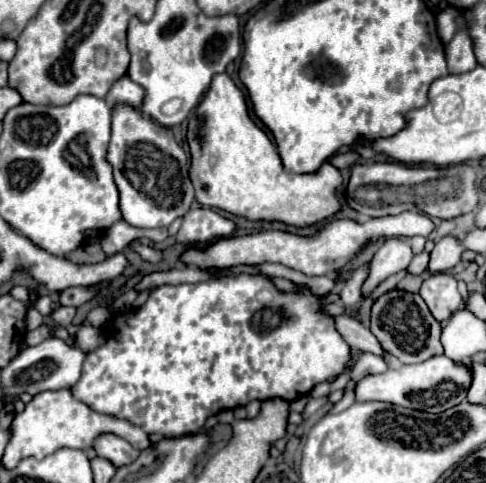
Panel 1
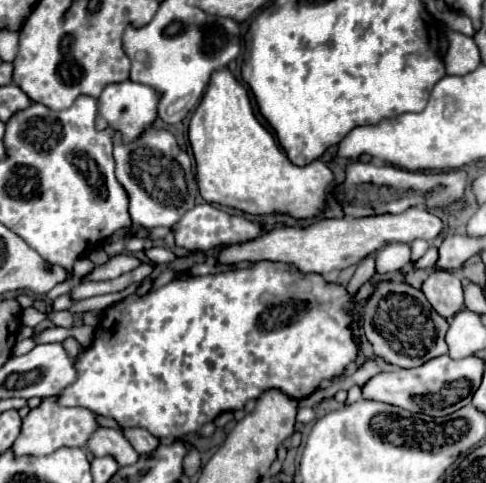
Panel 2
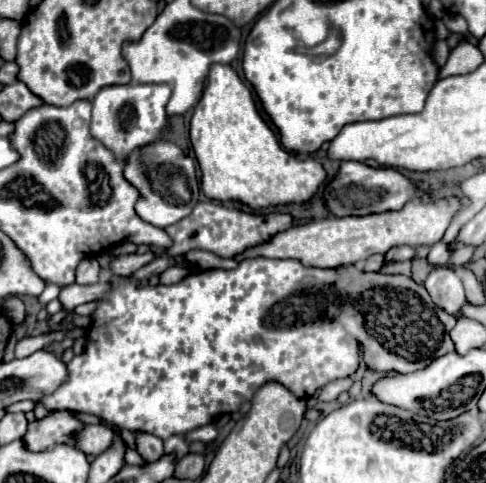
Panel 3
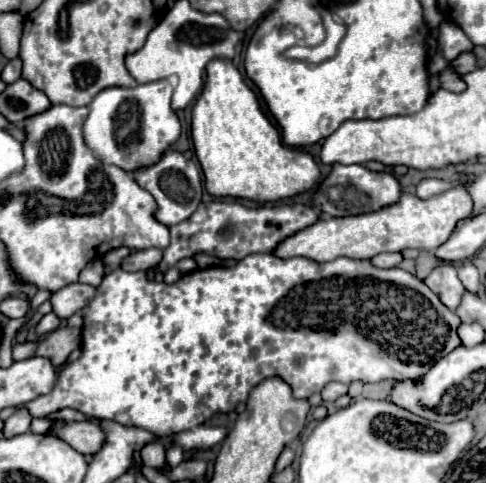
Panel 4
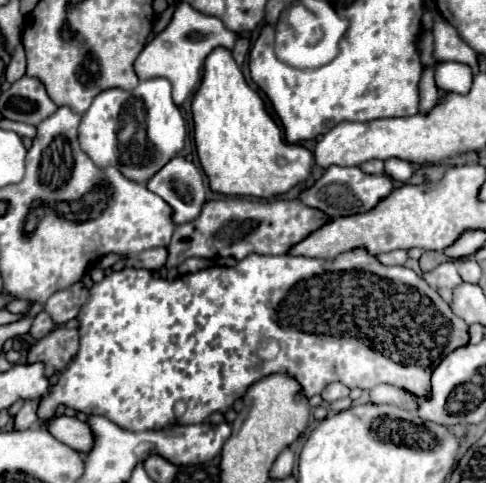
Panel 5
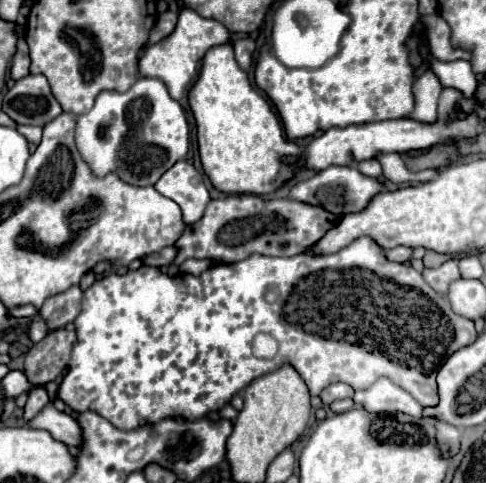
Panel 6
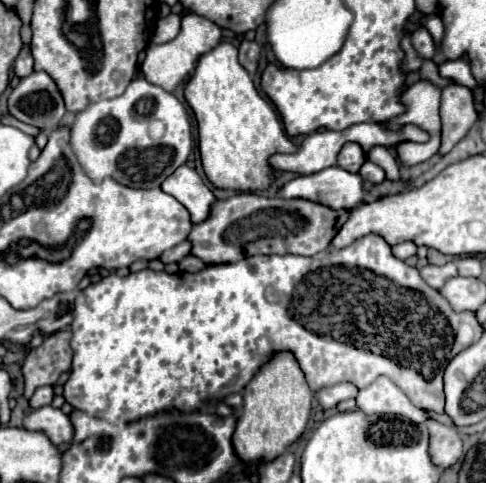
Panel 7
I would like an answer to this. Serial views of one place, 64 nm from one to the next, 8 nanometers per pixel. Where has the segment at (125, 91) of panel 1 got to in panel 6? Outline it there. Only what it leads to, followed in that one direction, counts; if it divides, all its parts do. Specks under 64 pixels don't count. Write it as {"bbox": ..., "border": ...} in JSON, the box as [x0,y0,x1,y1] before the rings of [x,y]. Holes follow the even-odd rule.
{"bbox":[74,78,190,186],"border":[[[138,78],[130,90],[118,94],[118,92],[102,92],[96,98],[96,104],[90,112],[80,114],[76,120],[76,132],[74,132],[76,148],[82,156],[82,160],[90,166],[92,174],[96,178],[102,178],[110,172],[114,172],[122,182],[132,186],[154,186],[160,176],[170,170],[178,160],[182,160],[190,148],[190,128],[184,116],[182,106],[178,100],[174,100],[164,84],[160,80],[152,78]]]}

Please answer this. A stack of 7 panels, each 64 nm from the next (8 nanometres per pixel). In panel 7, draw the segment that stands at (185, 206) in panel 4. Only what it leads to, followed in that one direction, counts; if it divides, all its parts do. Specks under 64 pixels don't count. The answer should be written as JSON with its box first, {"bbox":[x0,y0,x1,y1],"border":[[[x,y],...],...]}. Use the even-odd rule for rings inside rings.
{"bbox":[162,166,216,224],"border":[[[180,166],[168,180],[164,180],[162,190],[172,194],[188,208],[194,224],[204,222],[210,216],[212,204],[216,202],[212,190],[204,184],[204,180],[196,174],[196,170],[188,166]]]}

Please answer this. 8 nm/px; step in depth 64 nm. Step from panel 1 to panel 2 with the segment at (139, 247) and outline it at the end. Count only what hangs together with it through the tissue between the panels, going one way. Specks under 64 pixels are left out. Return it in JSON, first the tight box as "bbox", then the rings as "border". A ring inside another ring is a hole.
{"bbox":[144,247,176,264],"border":[[[152,247],[144,251],[146,257],[155,264],[170,263],[175,260],[176,255],[164,247]]]}

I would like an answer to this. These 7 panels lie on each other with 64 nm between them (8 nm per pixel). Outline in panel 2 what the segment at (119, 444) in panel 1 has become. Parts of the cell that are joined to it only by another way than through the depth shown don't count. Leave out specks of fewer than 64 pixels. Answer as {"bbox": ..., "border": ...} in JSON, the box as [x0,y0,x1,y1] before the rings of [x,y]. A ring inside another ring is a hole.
{"bbox":[86,428,140,466],"border":[[[96,428],[86,442],[86,448],[94,456],[106,456],[106,454],[114,456],[120,466],[134,464],[140,458],[138,452],[132,448],[132,444],[124,438],[124,434],[114,428]]]}

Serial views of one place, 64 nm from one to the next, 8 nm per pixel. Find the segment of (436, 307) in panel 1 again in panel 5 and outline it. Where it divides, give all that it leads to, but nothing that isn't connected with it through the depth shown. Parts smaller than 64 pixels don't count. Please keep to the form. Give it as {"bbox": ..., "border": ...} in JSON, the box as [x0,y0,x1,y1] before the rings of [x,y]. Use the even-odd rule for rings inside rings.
{"bbox":[424,260,462,302],"border":[[[454,260],[444,262],[444,264],[440,264],[438,268],[434,268],[434,270],[430,270],[430,272],[424,272],[424,280],[426,280],[446,302],[452,300],[452,288],[462,282]]]}

